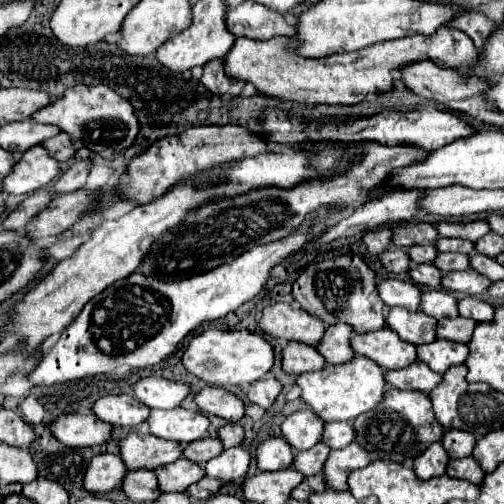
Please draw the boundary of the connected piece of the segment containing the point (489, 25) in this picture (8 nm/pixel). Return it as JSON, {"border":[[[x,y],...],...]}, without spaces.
{"border":[[[474,10],[472,12],[464,12],[462,16],[458,16],[458,20],[454,20],[454,24],[448,24],[448,26],[454,26],[454,28],[466,32],[474,40],[474,46],[476,46],[478,52],[482,52],[486,40],[496,30],[496,22],[494,20],[490,20],[482,12],[474,12]]]}

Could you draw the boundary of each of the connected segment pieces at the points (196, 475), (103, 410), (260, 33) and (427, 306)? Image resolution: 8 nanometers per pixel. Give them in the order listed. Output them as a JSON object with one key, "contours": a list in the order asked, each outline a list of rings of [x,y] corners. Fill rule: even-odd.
{"contours":[[[[180,458],[172,464],[154,468],[154,474],[158,478],[160,492],[184,492],[190,484],[204,478],[202,466],[198,466],[186,458]]],[[[132,394],[102,396],[94,402],[92,412],[98,420],[108,422],[112,426],[136,426],[144,422],[150,414],[150,410],[142,402],[134,400]]],[[[242,2],[228,10],[226,26],[234,36],[244,36],[250,40],[270,40],[274,36],[292,36],[294,26],[290,26],[284,16],[270,12],[270,8],[254,2]]],[[[430,290],[430,292],[422,294],[422,298],[420,298],[420,310],[426,312],[428,316],[436,318],[436,320],[454,318],[454,316],[458,316],[456,302],[458,302],[456,296],[450,294],[450,292]]]]}

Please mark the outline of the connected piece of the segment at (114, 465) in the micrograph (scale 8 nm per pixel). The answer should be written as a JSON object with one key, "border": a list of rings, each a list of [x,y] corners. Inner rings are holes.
{"border":[[[96,454],[82,478],[82,486],[88,492],[106,494],[114,488],[120,488],[124,472],[128,468],[122,464],[122,458],[116,454]]]}

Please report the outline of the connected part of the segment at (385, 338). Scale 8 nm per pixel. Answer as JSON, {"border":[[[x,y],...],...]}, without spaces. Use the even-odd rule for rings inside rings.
{"border":[[[382,328],[368,334],[352,334],[350,346],[356,354],[374,360],[384,370],[406,368],[408,364],[416,362],[414,344],[406,344],[390,328]]]}

